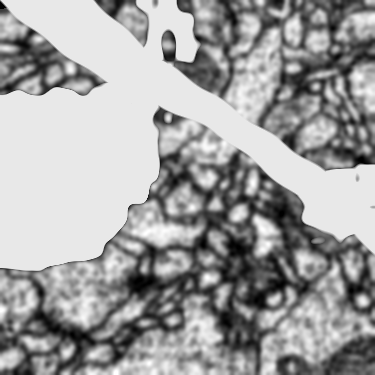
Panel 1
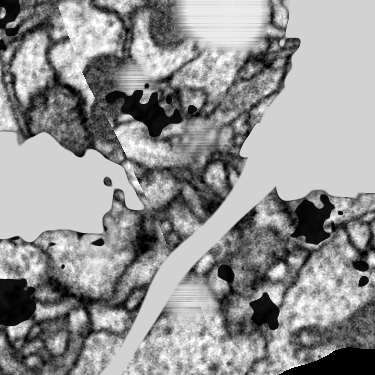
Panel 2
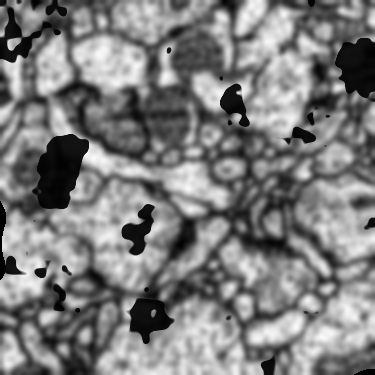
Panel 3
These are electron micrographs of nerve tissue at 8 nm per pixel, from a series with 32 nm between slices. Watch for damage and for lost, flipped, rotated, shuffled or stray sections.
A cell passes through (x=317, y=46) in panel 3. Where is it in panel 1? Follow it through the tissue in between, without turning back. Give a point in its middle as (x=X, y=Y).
(x=319, y=40)

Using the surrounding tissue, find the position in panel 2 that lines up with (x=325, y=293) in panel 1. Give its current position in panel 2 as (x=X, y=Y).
(x=333, y=258)

